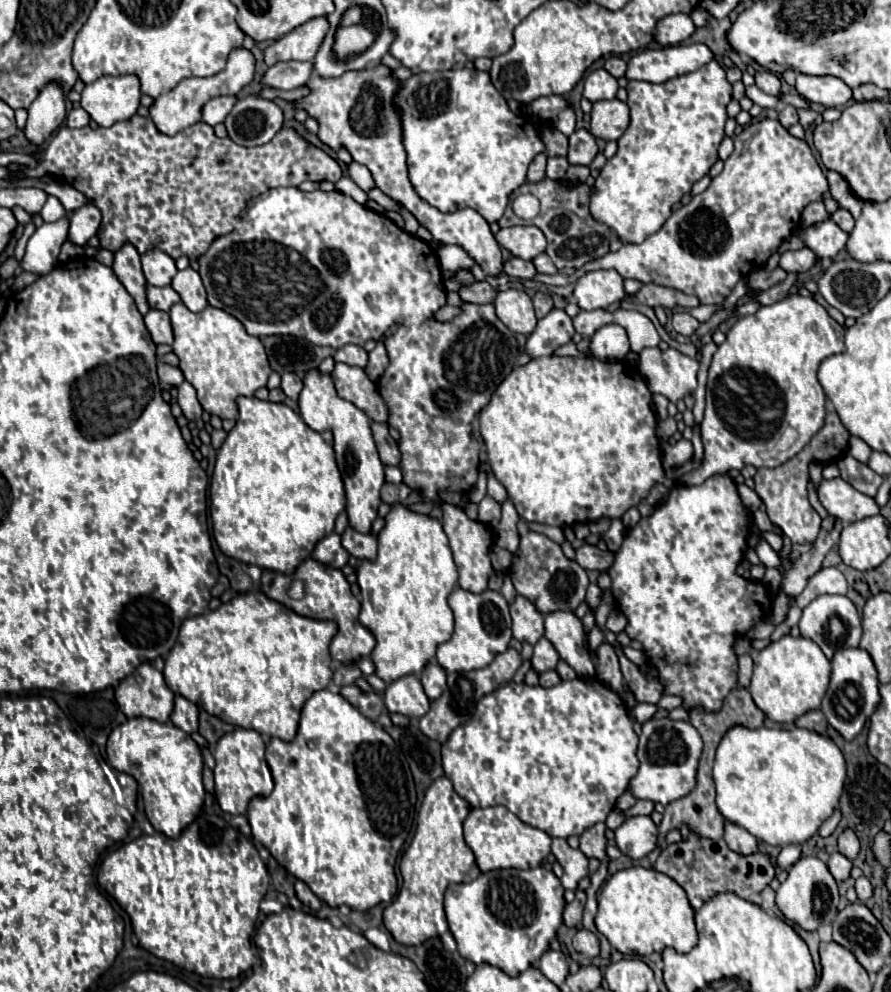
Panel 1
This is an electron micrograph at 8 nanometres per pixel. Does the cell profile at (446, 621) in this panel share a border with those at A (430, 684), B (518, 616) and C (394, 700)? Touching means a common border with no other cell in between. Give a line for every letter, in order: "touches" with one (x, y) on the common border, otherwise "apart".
A: touches (424, 667)
B: apart
C: touches (403, 676)

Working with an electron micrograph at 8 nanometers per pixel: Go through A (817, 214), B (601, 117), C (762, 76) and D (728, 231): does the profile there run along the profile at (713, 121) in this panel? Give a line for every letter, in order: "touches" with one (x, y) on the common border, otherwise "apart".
A: apart
B: touches (629, 121)
C: apart
D: touches (651, 234)

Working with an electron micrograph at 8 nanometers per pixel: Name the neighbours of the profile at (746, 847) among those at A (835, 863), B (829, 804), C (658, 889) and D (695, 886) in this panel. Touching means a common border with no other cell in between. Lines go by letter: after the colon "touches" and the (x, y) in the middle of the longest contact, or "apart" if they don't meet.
A: apart
B: touches (743, 828)
C: apart
D: touches (735, 851)

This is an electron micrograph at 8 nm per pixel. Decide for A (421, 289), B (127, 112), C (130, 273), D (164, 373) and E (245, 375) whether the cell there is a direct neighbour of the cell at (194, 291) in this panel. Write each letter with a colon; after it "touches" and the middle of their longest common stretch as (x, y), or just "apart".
A: touches (206, 294)
B: apart
C: apart
D: apart
E: touches (190, 309)

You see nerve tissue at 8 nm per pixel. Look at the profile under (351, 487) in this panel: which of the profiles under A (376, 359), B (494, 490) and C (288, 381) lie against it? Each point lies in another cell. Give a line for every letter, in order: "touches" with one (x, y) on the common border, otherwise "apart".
A: apart
B: apart
C: touches (301, 389)

